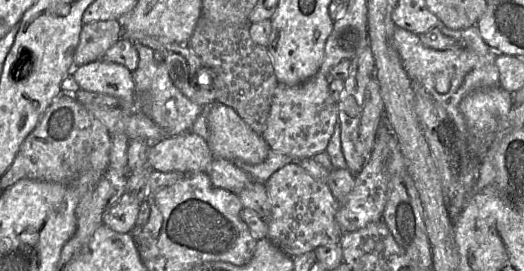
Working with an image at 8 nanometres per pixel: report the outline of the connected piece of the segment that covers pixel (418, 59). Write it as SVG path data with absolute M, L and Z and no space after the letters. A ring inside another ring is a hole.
M439 24L440 31L455 38L462 47L447 50L436 50L425 46L418 34L396 27L392 43L396 48L402 66L412 84L420 84L447 112L462 136L468 136L468 127L460 111L460 103L469 93L488 89L499 85L499 73L495 64L497 52L493 50L481 37L477 25L467 29L455 30ZM437 73L449 75L450 88L446 93L439 93L435 89Z

